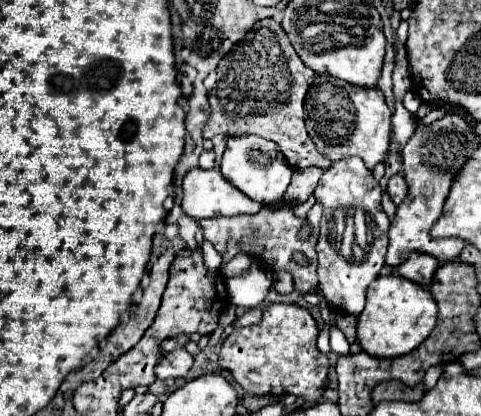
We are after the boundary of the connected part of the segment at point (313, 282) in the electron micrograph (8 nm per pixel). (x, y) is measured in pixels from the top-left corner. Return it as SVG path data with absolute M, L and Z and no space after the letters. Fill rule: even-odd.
M318 203L308 211L306 219L298 219L292 213L290 205L282 205L278 211L270 211L268 207L262 207L260 213L256 215L238 215L238 217L216 217L216 219L204 219L200 221L202 229L204 229L204 237L208 241L212 241L212 245L216 247L218 253L226 253L226 243L228 239L236 239L240 243L242 253L246 255L254 255L256 259L260 259L270 271L280 271L280 269L288 269L294 275L294 287L300 293L310 293L316 289L318 279L316 279L316 235L318 235L318 223L320 223L320 215L322 215L322 207L318 207ZM304 225L310 225L312 231L308 235L308 239L300 239L298 233L302 231ZM292 253L304 253L308 259L308 265L302 267L298 263L292 261Z

